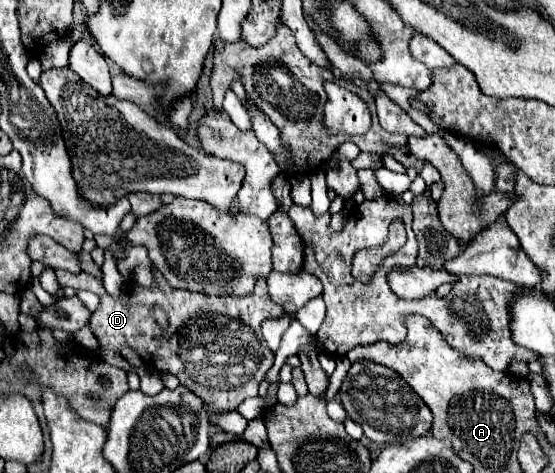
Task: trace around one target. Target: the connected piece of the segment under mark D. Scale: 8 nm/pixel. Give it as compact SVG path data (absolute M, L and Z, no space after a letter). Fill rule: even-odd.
M61 269L55 273L59 285L87 289L101 299L97 313L91 317L91 331L101 349L121 351L123 347L131 347L145 365L173 373L181 385L187 385L195 395L199 395L213 413L235 411L239 403L259 395L259 383L273 365L273 351L261 335L261 323L285 315L283 307L267 297L265 279L259 279L255 293L247 297L209 297L185 289L171 289L167 279L153 269L153 285L141 287L135 281L129 281L121 297L111 297L103 289L103 281L89 273L73 275ZM155 305L161 305L167 311L167 331L141 325L141 313L147 313ZM179 341L183 341L183 347Z

